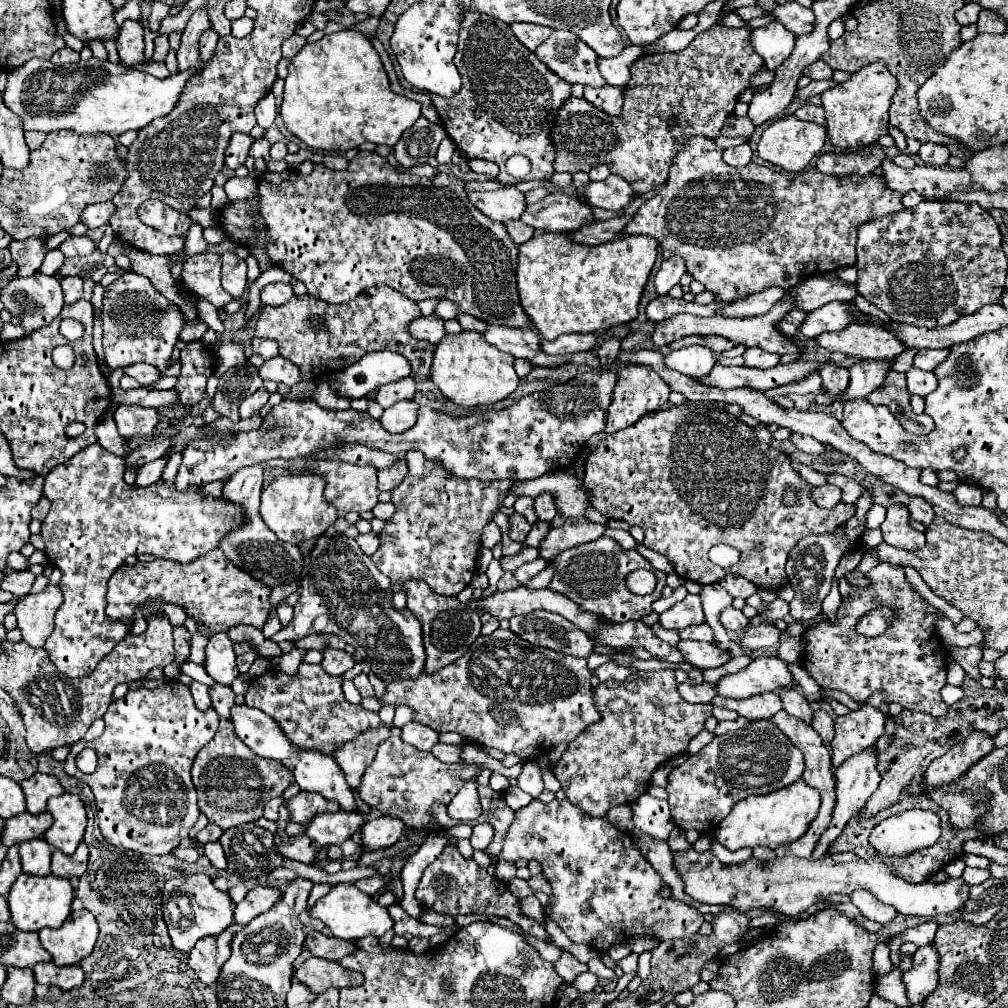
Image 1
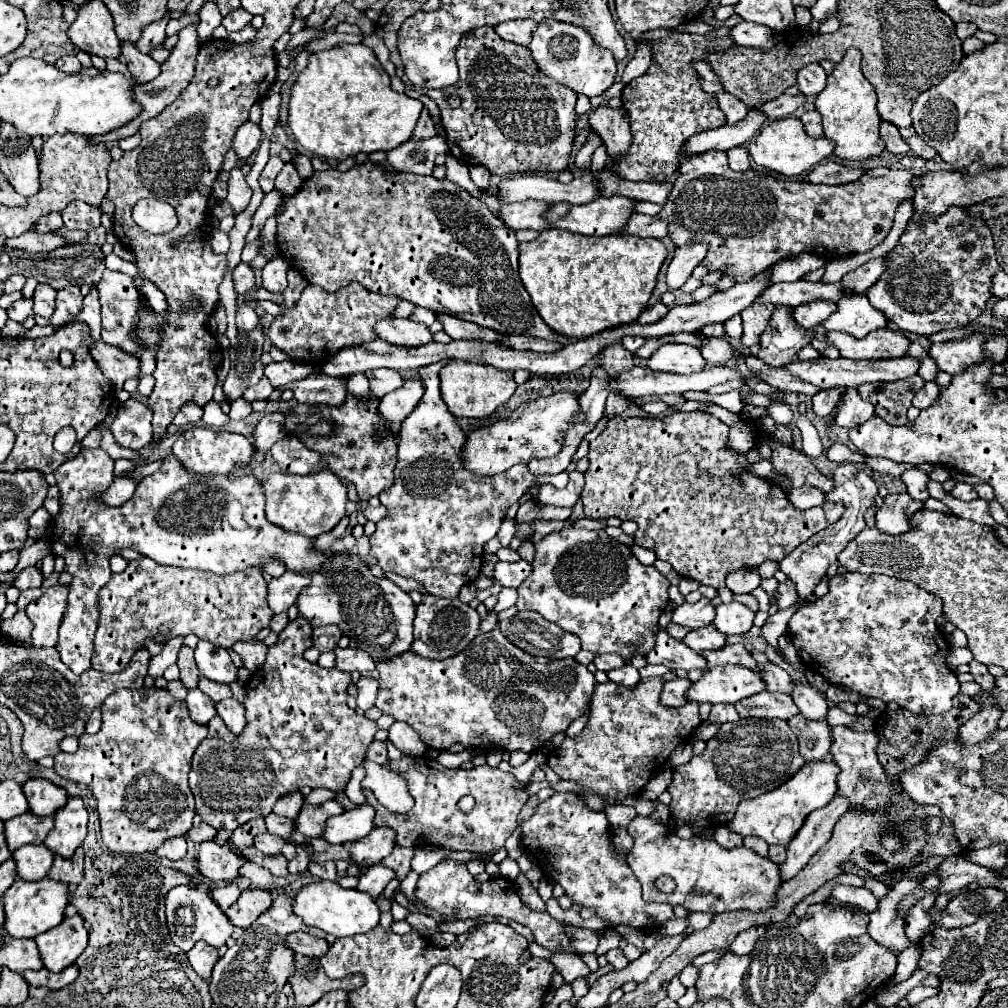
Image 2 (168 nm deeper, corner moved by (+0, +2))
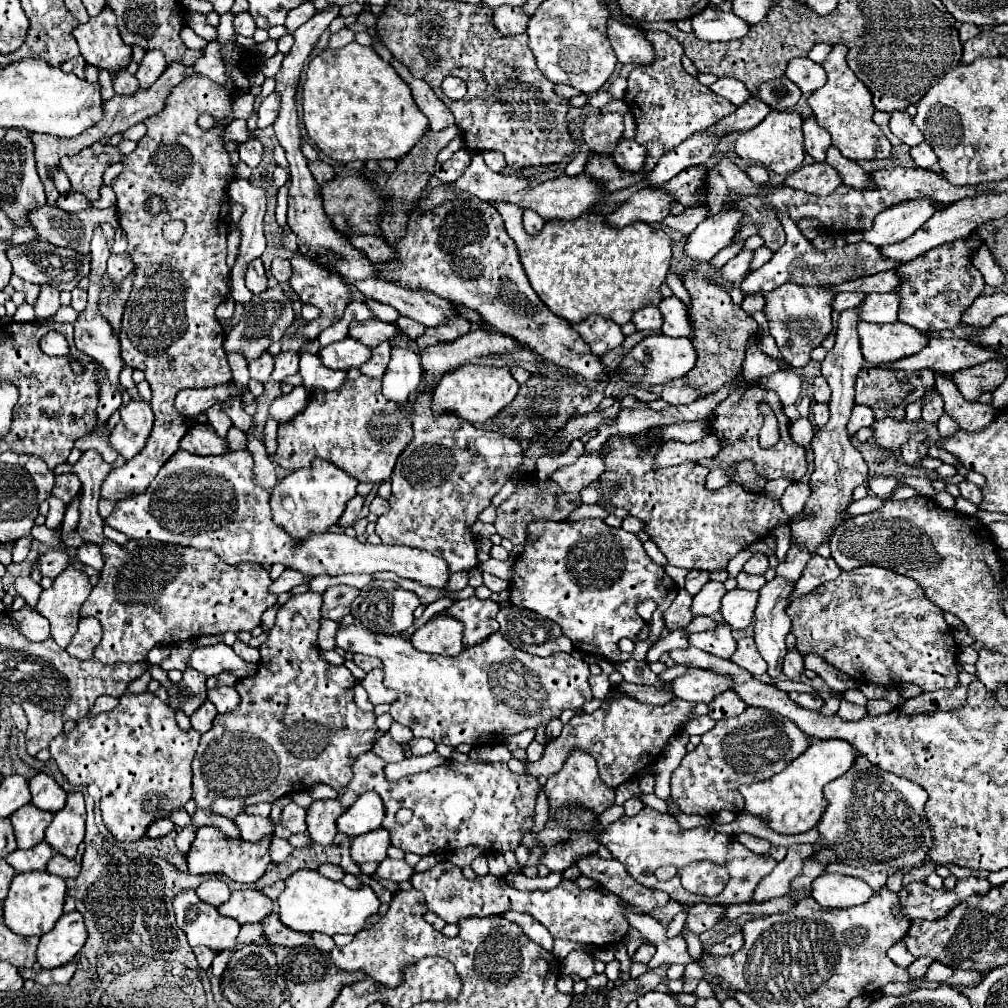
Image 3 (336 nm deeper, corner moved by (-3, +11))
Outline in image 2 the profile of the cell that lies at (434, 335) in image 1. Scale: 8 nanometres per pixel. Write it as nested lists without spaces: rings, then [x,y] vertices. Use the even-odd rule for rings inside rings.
[[[394,318],[376,322],[376,334],[398,346],[420,346],[432,342],[432,332],[426,324],[414,322],[410,318]]]

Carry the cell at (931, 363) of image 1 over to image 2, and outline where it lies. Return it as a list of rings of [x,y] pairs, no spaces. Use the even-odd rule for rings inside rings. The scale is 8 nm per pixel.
[[[974,334],[964,340],[948,340],[940,344],[932,344],[930,358],[936,366],[948,374],[962,372],[966,366],[972,366],[982,360],[982,342],[988,334]]]

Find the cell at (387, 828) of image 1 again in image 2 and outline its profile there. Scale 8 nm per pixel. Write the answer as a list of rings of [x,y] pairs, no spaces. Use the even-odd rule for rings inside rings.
[[[376,826],[368,836],[352,842],[350,856],[358,866],[372,866],[392,852],[394,842],[396,842],[396,832],[392,828]]]

